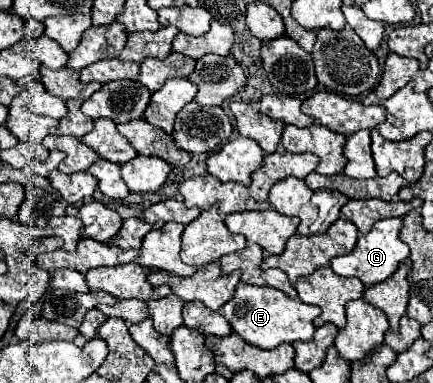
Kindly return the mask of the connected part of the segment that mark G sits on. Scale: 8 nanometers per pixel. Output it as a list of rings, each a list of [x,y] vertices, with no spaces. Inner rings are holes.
[[[381,219],[381,221],[377,221],[377,225],[373,225],[373,229],[369,233],[359,237],[359,241],[357,241],[357,245],[351,253],[335,257],[329,263],[331,269],[341,277],[361,279],[365,287],[371,287],[373,283],[385,281],[399,267],[399,263],[409,257],[409,247],[399,239],[399,229],[401,229],[401,219]]]

